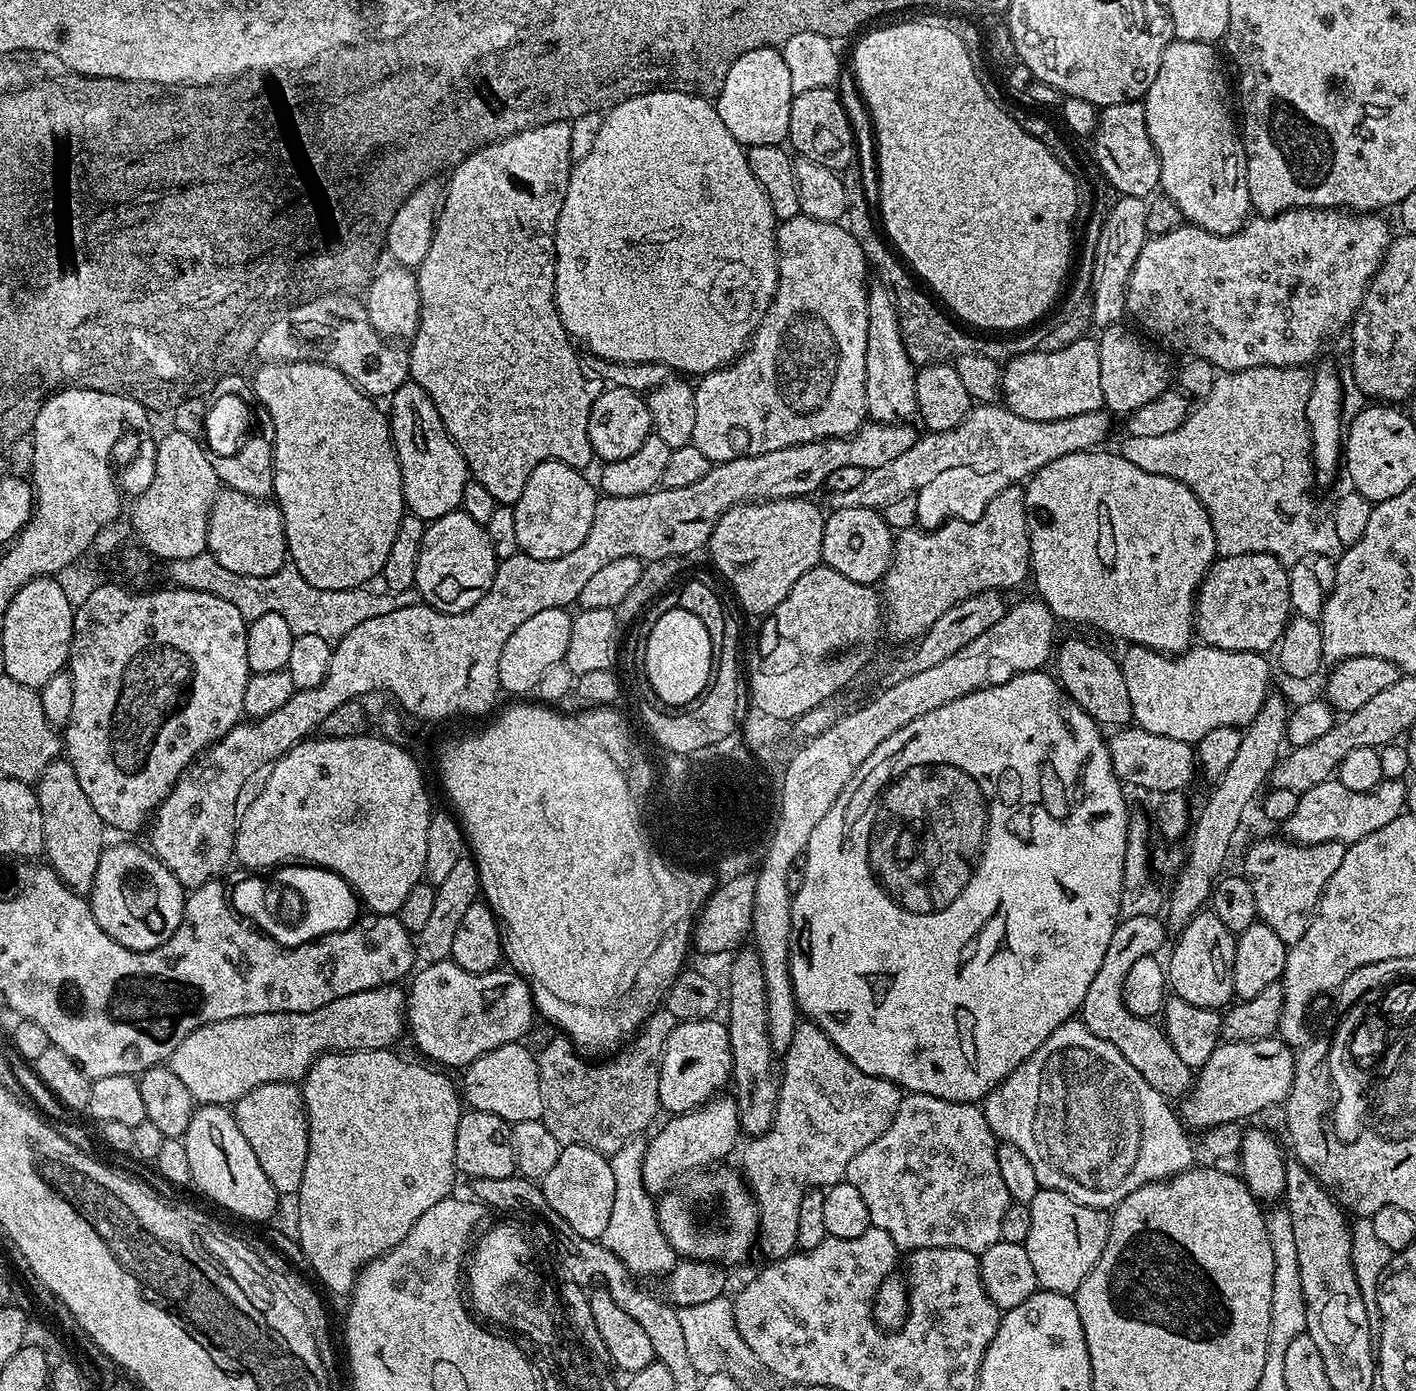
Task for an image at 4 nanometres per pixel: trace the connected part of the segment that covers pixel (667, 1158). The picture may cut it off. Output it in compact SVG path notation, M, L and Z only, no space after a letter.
M717 1094L699 1108L673 1115L657 1130L656 1137L647 1141L648 1149L642 1162L642 1182L646 1190L649 1194L663 1194L681 1178L723 1161L720 1159L731 1154L739 1136L742 1136L740 1115L736 1097L731 1094Z

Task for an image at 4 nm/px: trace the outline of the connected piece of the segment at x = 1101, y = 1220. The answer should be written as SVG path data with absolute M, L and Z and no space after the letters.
M1052 1188L1034 1194L1030 1210L1030 1234L1023 1244L1034 1266L1037 1285L1043 1291L1072 1296L1082 1286L1086 1274L1098 1262L1106 1246L1110 1216L1107 1211L1091 1208Z

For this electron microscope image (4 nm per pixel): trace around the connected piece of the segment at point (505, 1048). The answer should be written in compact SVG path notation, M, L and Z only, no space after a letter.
M517 1042L498 1046L497 1049L482 1054L463 1069L462 1096L469 1109L486 1114L498 1114L498 1118L507 1120L509 1125L539 1120L543 1117L544 1103L538 1062L534 1052L525 1044Z

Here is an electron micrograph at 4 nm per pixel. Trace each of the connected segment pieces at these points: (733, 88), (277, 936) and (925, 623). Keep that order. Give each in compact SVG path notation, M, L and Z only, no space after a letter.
M773 46L755 48L735 60L714 103L722 122L726 122L726 130L734 134L740 145L748 148L783 145L788 139L793 95L790 70L786 70L784 53L779 47Z
M303 862L289 863L281 867L279 872L281 886L297 892L301 902L304 903L304 917L297 924L287 924L286 921L279 920L268 909L268 888L256 877L259 875L248 874L245 880L238 881L230 888L232 909L236 911L236 915L255 925L269 940L283 944L287 949L297 948L300 944L313 943L321 936L345 932L361 915L361 901L338 873L331 872L328 868L309 866Z
M1013 483L1008 488L1002 490L985 508L985 512L977 521L968 522L962 520L949 520L940 525L938 528L931 530L923 530L919 532L919 527L913 526L897 531L894 536L892 546L892 561L886 570L882 581L882 604L886 609L886 632L893 636L896 640L912 640L919 641L921 636L925 636L930 630L930 626L934 626L934 622L938 622L938 618L942 618L942 614L946 614L946 610L950 610L950 606L954 606L958 602L962 602L966 598L970 598L974 594L978 594L982 590L1005 590L1004 588L1012 588L1015 584L1020 584L1030 576L1030 553L1028 551L1028 512L1024 509L1024 489L1019 483Z

